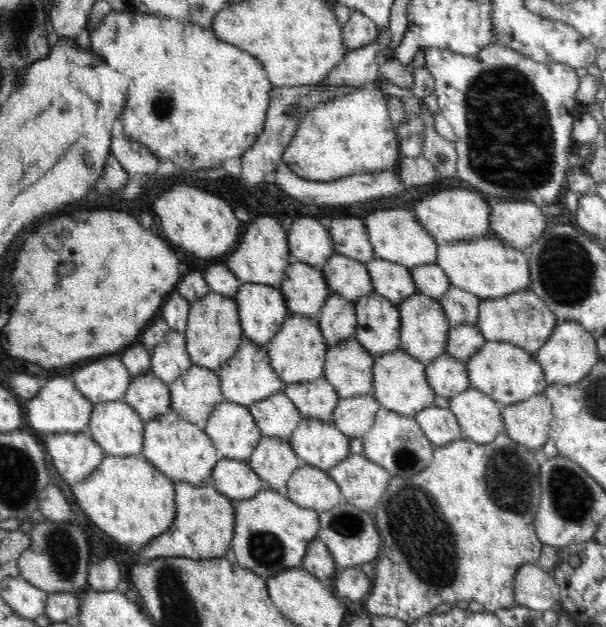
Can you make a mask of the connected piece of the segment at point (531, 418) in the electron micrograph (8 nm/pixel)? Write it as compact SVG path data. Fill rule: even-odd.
M543 393L528 400L506 405L501 410L505 434L512 441L536 452L542 450L550 436L553 421L550 401Z

